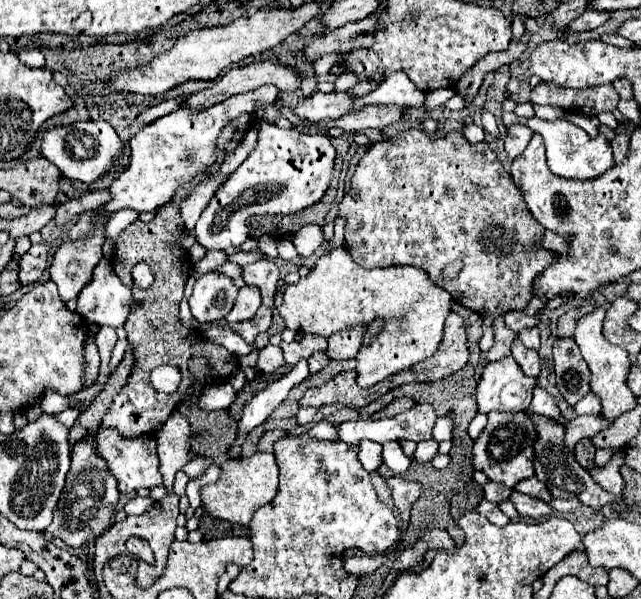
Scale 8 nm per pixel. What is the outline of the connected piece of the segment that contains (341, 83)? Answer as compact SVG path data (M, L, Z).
M345 72L335 80L335 90L349 90L359 82L359 76L353 72Z

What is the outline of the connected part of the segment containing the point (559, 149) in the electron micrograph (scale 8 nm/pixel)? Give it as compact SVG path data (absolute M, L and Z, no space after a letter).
M503 112L501 118L503 118L503 124L507 128L511 124L523 124L523 126L527 126L533 132L539 132L543 136L543 142L545 142L545 148L547 148L549 168L557 176L575 178L575 180L593 180L595 176L601 176L603 172L607 172L607 168L611 168L611 164L613 164L613 150L611 150L611 144L607 142L607 138L603 138L601 134L597 138L591 138L587 132L577 128L573 122L567 122L567 120L543 122L537 116L521 118L515 112Z

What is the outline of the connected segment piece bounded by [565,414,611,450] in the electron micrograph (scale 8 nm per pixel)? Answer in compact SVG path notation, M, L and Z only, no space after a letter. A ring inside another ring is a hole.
M603 414L597 416L577 416L573 422L567 424L567 432L565 432L565 444L573 450L573 446L583 438L592 438L601 430L611 426L611 422L607 418L603 418Z

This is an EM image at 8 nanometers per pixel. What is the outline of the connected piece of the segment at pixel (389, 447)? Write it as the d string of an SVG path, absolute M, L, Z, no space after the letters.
M385 442L381 456L383 456L383 462L397 474L405 474L411 466L411 458L403 454L399 442Z

